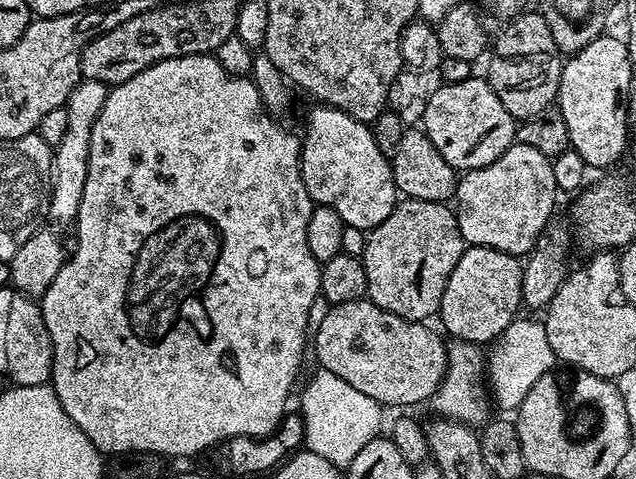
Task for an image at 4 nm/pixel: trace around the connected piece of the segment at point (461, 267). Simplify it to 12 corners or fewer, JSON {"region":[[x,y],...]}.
{"region":[[466,248],[439,319],[489,344],[523,306],[520,257]]}

